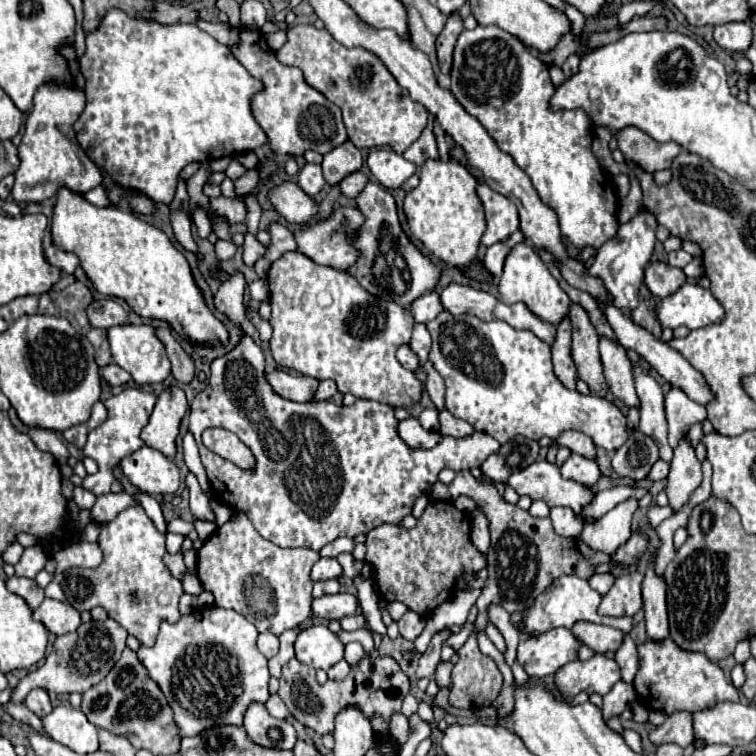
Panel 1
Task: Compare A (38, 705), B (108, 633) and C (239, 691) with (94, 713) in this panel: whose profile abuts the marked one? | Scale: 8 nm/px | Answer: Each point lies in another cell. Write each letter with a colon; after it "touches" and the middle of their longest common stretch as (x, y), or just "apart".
A: apart
B: touches (108, 672)
C: touches (161, 691)

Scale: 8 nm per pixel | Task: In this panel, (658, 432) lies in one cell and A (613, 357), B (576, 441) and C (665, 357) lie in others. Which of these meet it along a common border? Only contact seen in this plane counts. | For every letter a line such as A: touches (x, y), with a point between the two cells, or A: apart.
A: touches (633, 379)
B: apart
C: touches (634, 350)

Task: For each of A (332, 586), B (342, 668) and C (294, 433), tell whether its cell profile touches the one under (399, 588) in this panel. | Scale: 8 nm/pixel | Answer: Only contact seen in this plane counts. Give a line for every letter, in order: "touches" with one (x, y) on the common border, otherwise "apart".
A: apart
B: apart
C: touches (383, 524)

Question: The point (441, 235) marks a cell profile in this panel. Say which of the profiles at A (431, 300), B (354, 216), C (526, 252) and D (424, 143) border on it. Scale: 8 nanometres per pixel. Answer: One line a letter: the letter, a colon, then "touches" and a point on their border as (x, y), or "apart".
A: apart
B: apart
C: apart
D: touches (426, 160)

